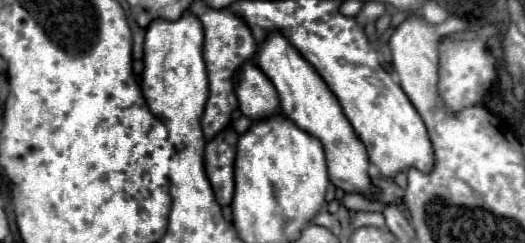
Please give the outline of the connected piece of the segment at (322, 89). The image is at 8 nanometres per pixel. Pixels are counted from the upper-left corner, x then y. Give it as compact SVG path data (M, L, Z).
M273 33L263 43L259 43L257 65L259 69L265 71L269 81L275 85L281 99L283 115L291 117L291 121L295 121L299 129L303 129L305 133L311 133L323 143L331 183L343 189L345 193L357 193L357 195L363 195L365 199L373 199L379 193L379 189L371 183L371 177L369 177L367 149L359 141L357 133L351 129L351 123L347 121L337 97L329 91L329 87L317 75L317 71L279 33Z

